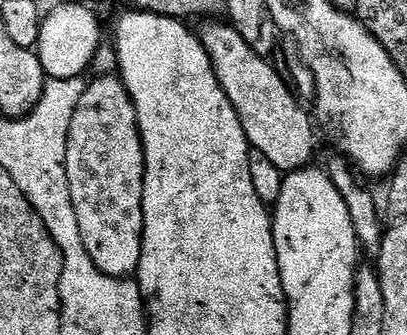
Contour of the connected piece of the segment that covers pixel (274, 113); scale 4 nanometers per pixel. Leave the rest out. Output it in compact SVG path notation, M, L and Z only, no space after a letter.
M205 23L202 29L199 29L201 46L207 51L207 55L213 64L215 75L235 111L239 115L239 123L247 135L250 146L256 152L267 155L275 167L279 167L281 174L293 173L296 169L306 168L313 157L313 129L315 133L315 121L312 116L305 114L303 106L297 102L295 94L289 90L289 85L269 66L270 62L266 58L255 55L247 43L243 43L243 37L239 31L235 31L232 25L228 23Z

